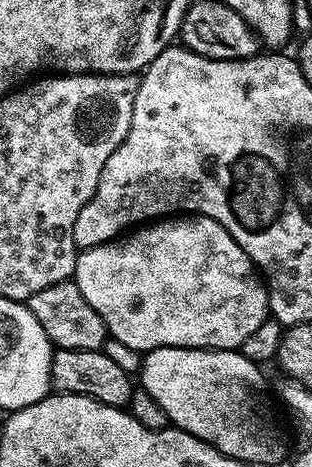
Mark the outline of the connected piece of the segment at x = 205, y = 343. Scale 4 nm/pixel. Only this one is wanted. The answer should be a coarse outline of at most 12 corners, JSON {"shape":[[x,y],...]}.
{"shape":[[222,223],[77,252],[107,336],[239,350],[268,287]]}

